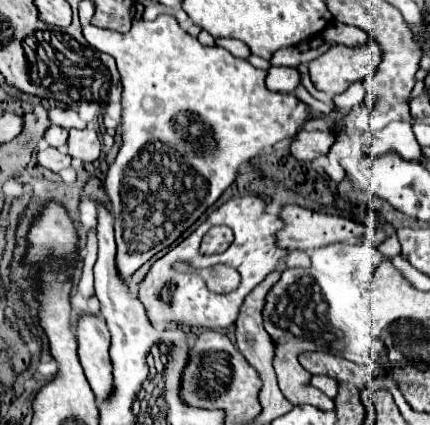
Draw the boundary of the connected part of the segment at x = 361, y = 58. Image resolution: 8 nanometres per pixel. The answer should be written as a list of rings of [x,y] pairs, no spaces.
[[[371,39],[369,45],[355,49],[335,45],[327,53],[309,63],[311,83],[315,85],[315,89],[323,93],[339,95],[351,83],[371,77],[379,61],[381,61],[381,49],[375,39]]]

